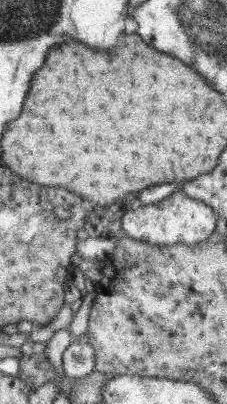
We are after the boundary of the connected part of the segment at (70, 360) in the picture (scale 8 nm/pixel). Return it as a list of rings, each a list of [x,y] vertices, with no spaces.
[[[85,338],[72,339],[63,353],[62,366],[71,381],[91,374],[97,368],[94,346]]]

